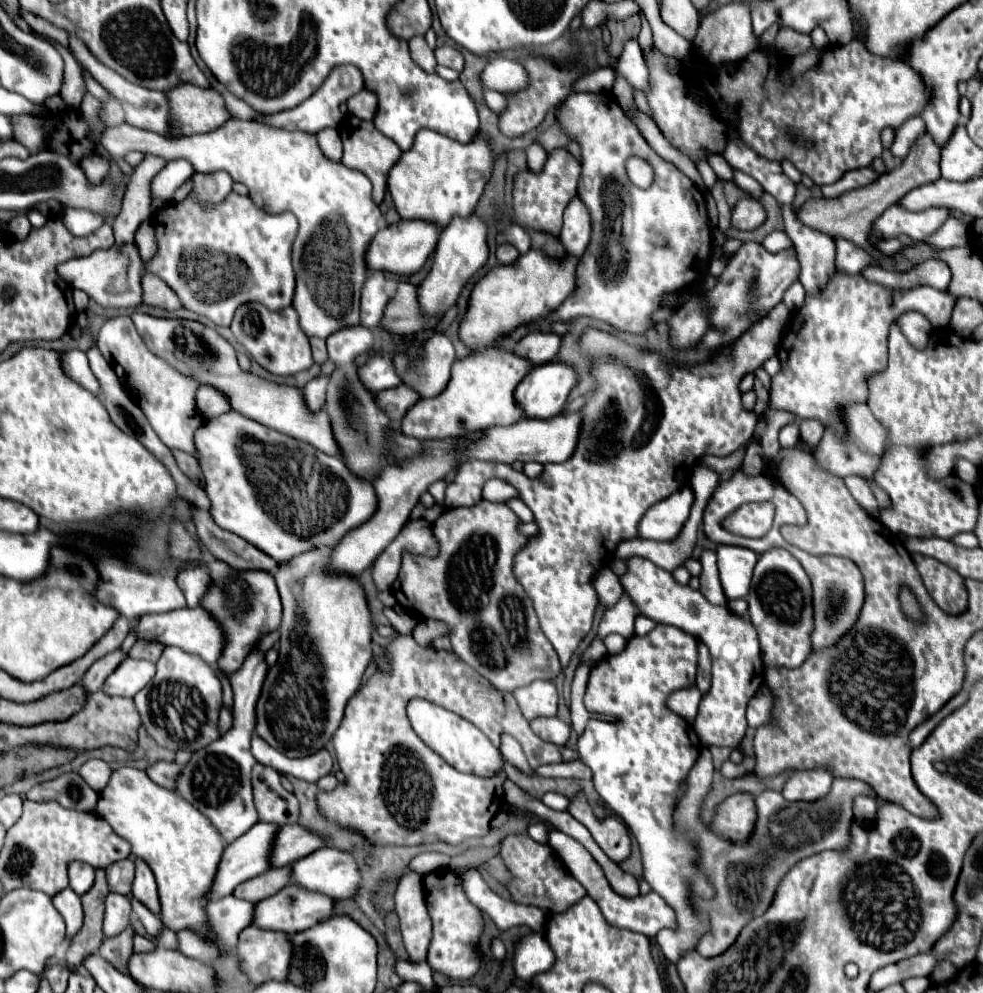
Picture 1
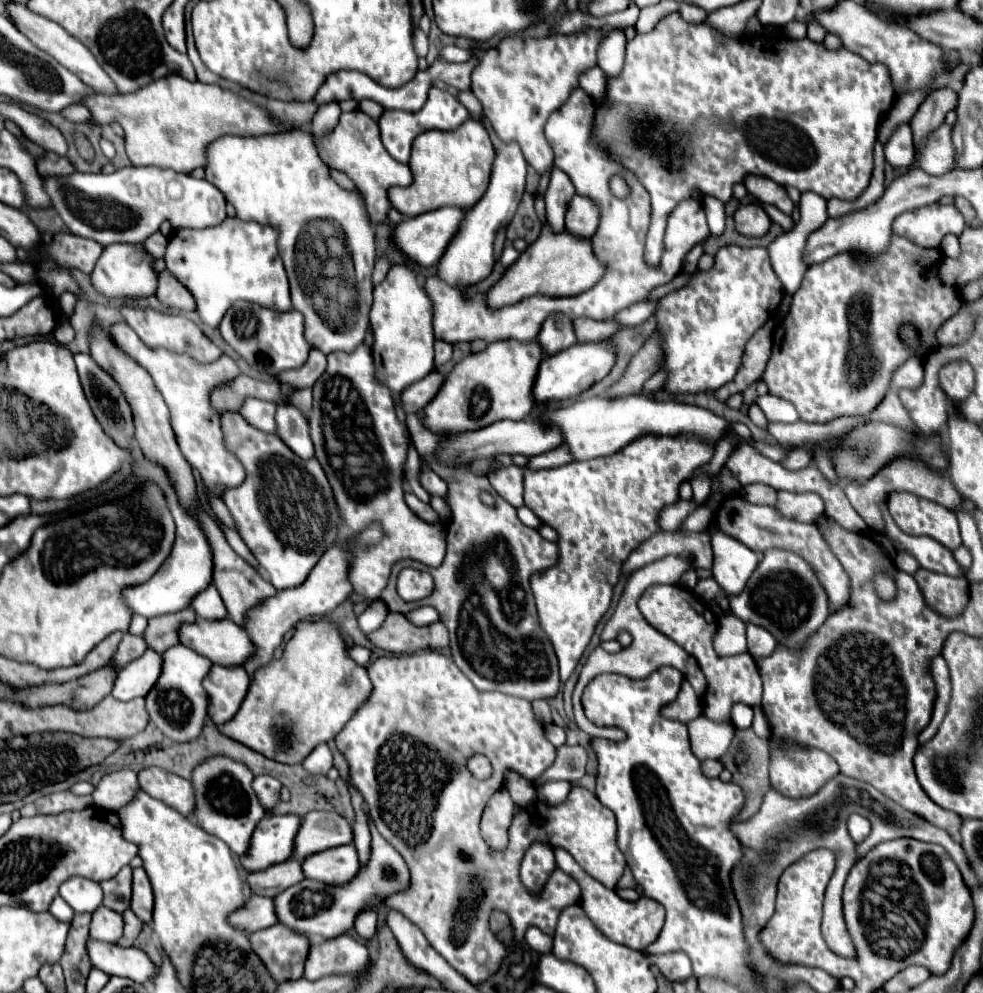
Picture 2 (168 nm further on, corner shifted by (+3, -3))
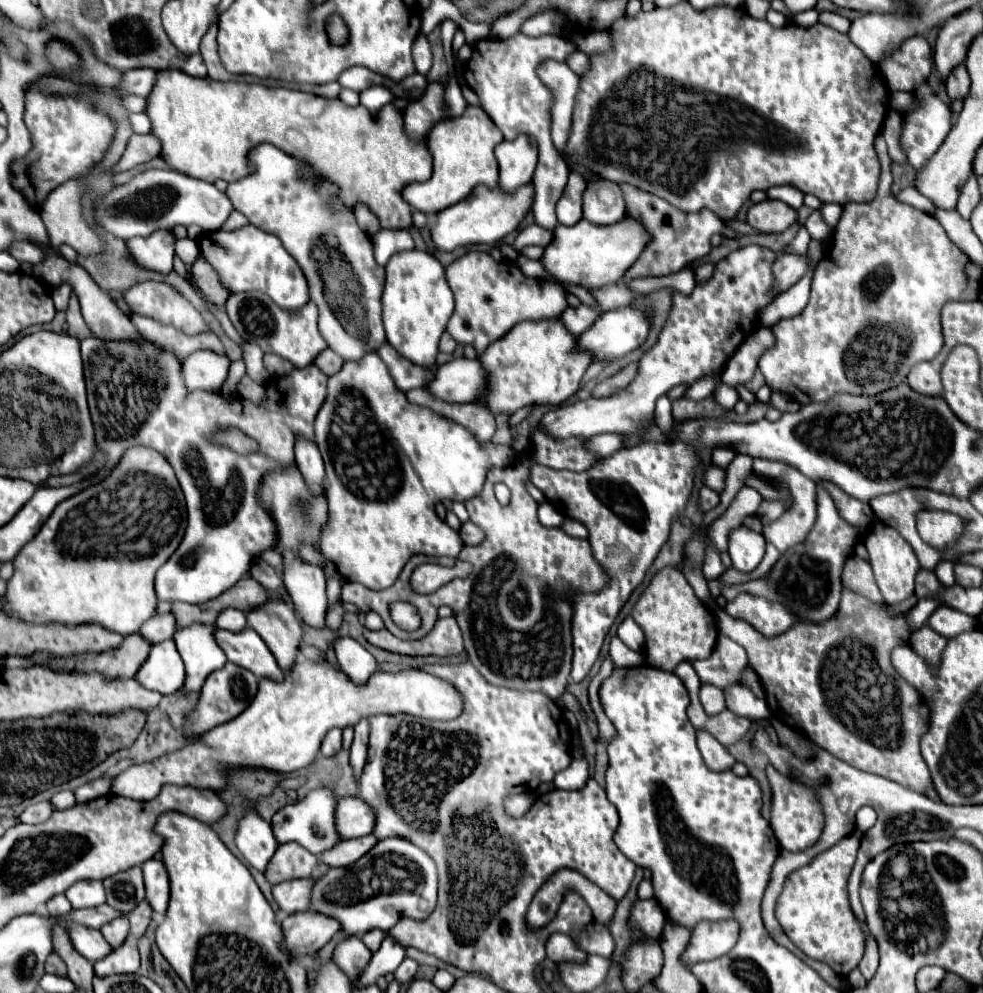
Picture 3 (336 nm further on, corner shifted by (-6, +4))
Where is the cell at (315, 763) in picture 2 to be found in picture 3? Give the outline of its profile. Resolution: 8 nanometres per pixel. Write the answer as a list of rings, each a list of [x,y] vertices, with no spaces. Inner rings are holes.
[[[331,729],[321,743],[321,755],[333,757],[339,749],[341,749],[341,729]]]

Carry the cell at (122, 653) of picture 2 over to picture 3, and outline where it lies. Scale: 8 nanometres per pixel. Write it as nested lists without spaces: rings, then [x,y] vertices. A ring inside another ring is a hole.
[[[173,613],[167,615],[153,615],[139,633],[143,633],[143,637],[147,637],[147,641],[151,643],[159,643],[165,639],[171,639],[177,631],[177,621]]]

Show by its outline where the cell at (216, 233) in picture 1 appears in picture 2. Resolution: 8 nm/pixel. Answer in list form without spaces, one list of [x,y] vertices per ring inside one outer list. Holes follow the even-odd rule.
[[[238,216],[202,230],[178,228],[170,234],[166,246],[166,270],[186,284],[196,300],[196,310],[202,322],[212,328],[220,326],[228,308],[238,300],[286,312],[292,308],[292,302],[284,264],[278,254],[278,234],[280,232],[270,226],[244,222]]]

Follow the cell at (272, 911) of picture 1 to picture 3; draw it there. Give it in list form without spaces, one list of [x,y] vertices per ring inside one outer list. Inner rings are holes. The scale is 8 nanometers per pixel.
[[[399,837],[381,839],[375,845],[375,849],[371,849],[365,857],[355,861],[355,865],[337,867],[337,869],[327,871],[327,875],[323,875],[317,881],[317,885],[313,889],[313,897],[311,897],[311,909],[339,919],[343,925],[343,931],[347,935],[357,935],[357,933],[363,935],[371,929],[381,929],[383,933],[389,933],[389,929],[403,915],[423,921],[431,915],[435,905],[437,905],[437,867],[433,863],[433,859],[423,849],[419,849],[413,843],[399,839]]]

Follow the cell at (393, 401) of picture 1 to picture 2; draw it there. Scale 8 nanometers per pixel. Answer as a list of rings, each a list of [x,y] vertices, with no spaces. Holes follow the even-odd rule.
[[[430,372],[430,376],[418,380],[418,384],[412,384],[410,388],[406,388],[400,396],[400,404],[402,404],[404,412],[406,414],[420,412],[440,390],[442,382],[444,382],[444,376],[440,372]]]

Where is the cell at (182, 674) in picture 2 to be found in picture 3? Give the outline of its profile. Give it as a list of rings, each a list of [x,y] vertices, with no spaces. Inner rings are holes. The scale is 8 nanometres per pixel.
[[[193,623],[175,633],[177,651],[187,669],[187,681],[181,691],[199,691],[209,673],[227,663],[227,657],[215,641],[215,625]]]

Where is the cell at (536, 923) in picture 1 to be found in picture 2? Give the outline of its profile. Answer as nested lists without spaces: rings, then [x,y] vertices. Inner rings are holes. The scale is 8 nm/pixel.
[[[530,926],[526,930],[526,944],[530,948],[534,948],[538,954],[544,954],[544,952],[550,952],[552,950],[552,938],[548,934],[544,934],[540,928],[536,926]]]

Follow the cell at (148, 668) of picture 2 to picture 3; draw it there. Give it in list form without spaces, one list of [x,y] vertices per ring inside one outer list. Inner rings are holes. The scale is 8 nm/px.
[[[171,639],[155,643],[147,661],[143,663],[143,669],[139,669],[135,679],[143,687],[159,691],[161,695],[171,695],[181,689],[185,681],[185,665],[181,663],[175,641]]]

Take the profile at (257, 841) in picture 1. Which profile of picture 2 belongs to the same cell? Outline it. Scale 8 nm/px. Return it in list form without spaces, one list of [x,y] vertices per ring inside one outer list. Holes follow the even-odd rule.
[[[266,814],[254,830],[248,850],[238,856],[242,868],[246,872],[258,872],[288,860],[292,856],[294,836],[300,828],[300,820],[300,816],[290,814]]]

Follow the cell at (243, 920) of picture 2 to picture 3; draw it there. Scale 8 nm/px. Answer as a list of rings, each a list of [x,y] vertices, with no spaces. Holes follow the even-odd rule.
[[[319,863],[317,869],[303,879],[291,879],[291,881],[281,881],[273,885],[273,897],[277,905],[285,913],[297,913],[297,911],[307,911],[311,905],[311,889],[319,877],[323,877],[329,871],[325,863]]]

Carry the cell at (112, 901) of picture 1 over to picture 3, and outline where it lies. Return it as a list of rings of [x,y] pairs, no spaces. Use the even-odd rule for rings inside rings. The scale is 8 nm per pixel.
[[[121,917],[119,921],[109,921],[109,923],[103,925],[99,931],[103,933],[105,941],[115,949],[115,947],[123,945],[123,941],[127,939],[127,935],[129,935],[129,925],[127,925],[127,919]]]

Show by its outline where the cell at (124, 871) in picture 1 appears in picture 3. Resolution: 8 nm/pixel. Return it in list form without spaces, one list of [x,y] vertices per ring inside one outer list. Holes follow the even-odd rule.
[[[131,867],[113,877],[107,877],[103,885],[107,893],[107,903],[115,909],[123,909],[125,913],[135,909],[135,905],[145,899],[143,873],[139,867]]]

